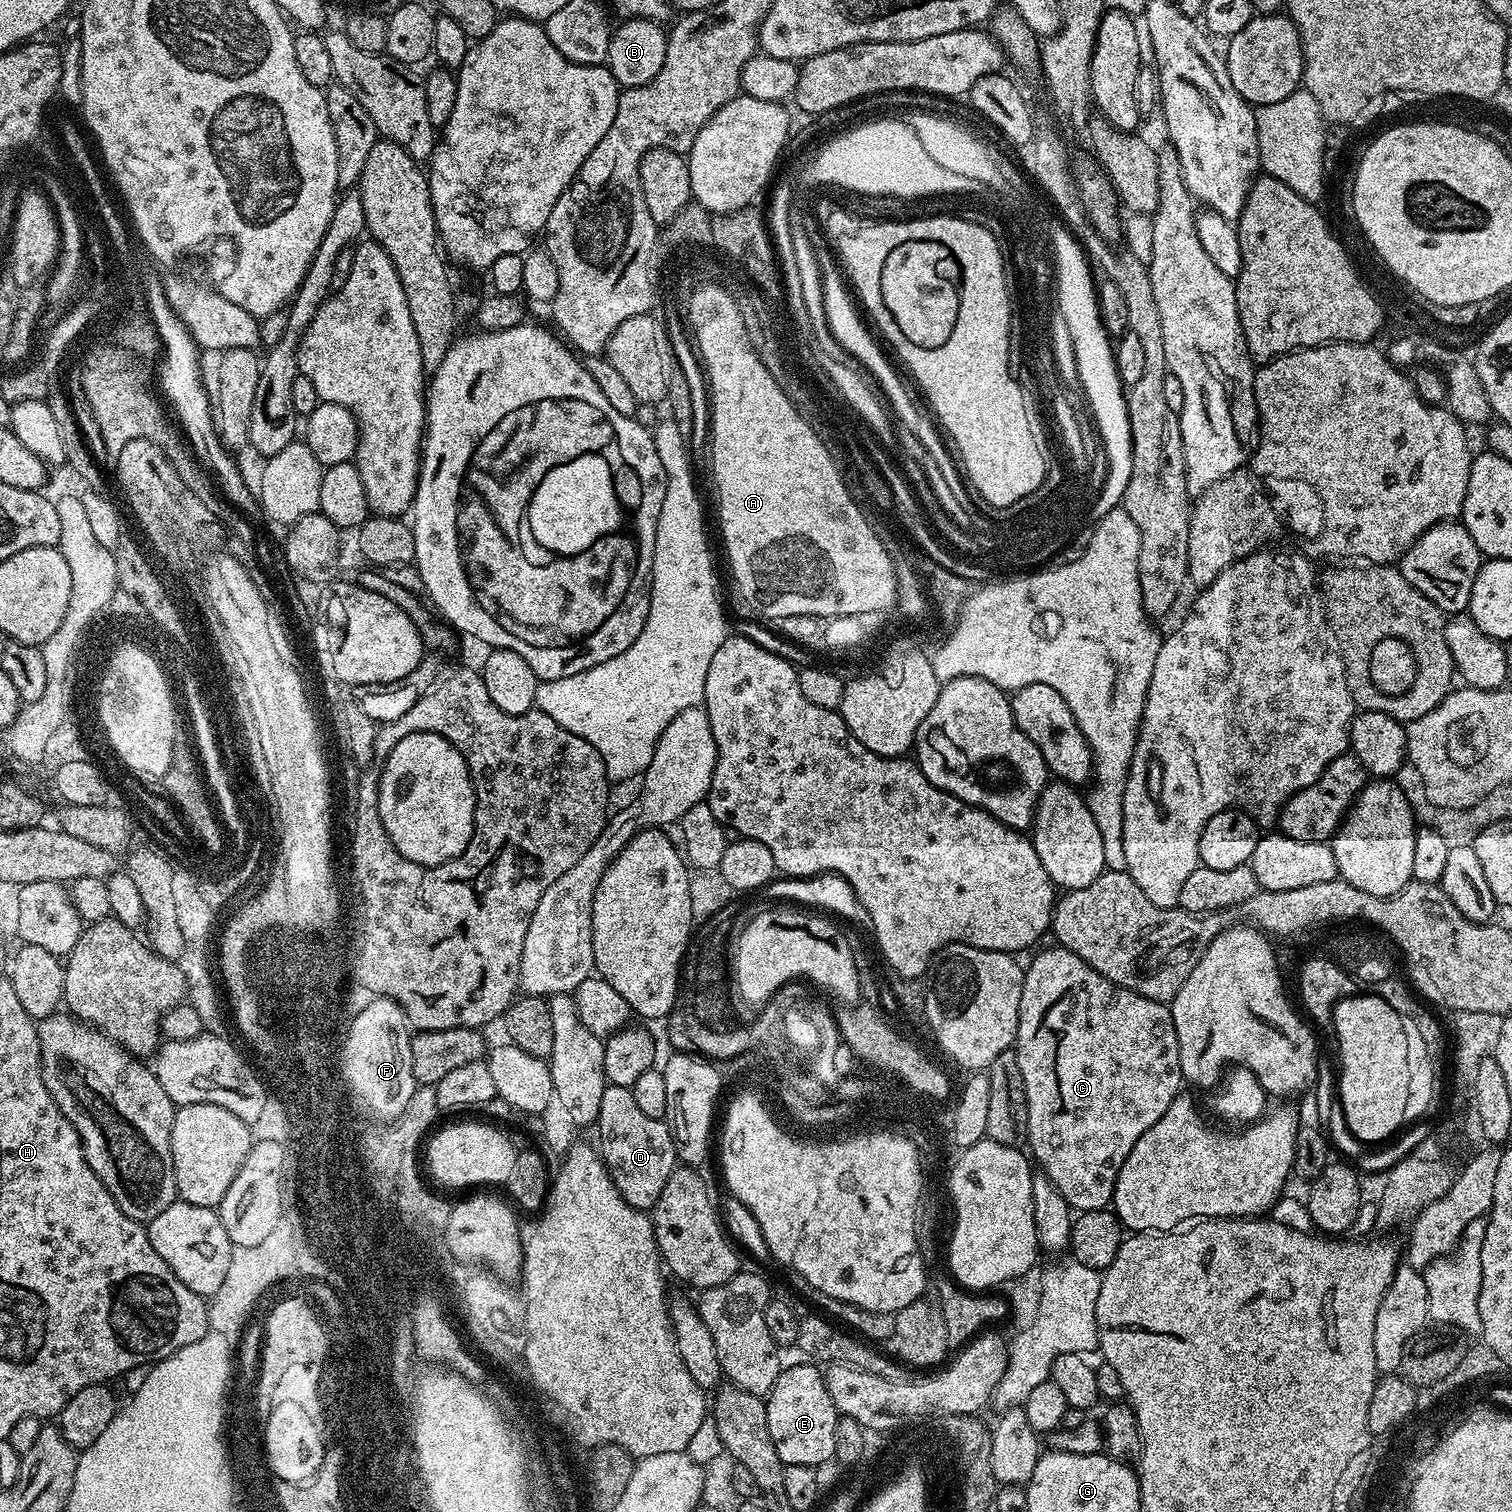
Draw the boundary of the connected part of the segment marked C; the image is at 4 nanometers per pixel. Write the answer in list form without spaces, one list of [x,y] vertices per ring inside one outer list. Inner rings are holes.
[[[1051,946],[1045,952],[1040,952],[1024,968],[1024,981],[1022,982],[1022,1002],[1020,1003],[1020,1017],[1018,1018],[1018,1030],[1014,1051],[1018,1058],[1018,1070],[1022,1070],[1022,1082],[1026,1086],[1026,1102],[1028,1103],[1028,1138],[1026,1141],[1027,1151],[1034,1161],[1035,1167],[1048,1181],[1066,1198],[1068,1207],[1077,1213],[1108,1208],[1112,1202],[1114,1186],[1118,1178],[1118,1170],[1122,1170],[1122,1162],[1134,1150],[1134,1142],[1166,1114],[1170,1102],[1181,1095],[1180,1083],[1185,1083],[1186,1077],[1182,1074],[1180,1065],[1180,1043],[1178,1034],[1174,1030],[1172,1021],[1172,1009],[1167,1003],[1151,1000],[1142,994],[1132,992],[1128,988],[1118,986],[1110,982],[1098,970],[1094,970],[1078,954],[1059,946]]]

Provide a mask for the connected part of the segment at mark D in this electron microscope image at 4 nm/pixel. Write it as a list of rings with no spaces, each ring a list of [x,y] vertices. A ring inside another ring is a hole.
[[[608,1084],[602,1094],[602,1110],[598,1110],[594,1131],[600,1135],[600,1144],[598,1143],[600,1159],[607,1166],[614,1186],[620,1191],[622,1198],[626,1198],[626,1202],[635,1208],[652,1209],[662,1195],[662,1189],[666,1187],[666,1178],[670,1178],[672,1171],[678,1167],[676,1141],[672,1139],[671,1128],[664,1120],[649,1118],[646,1114],[642,1114],[642,1110],[634,1103],[631,1087]]]

